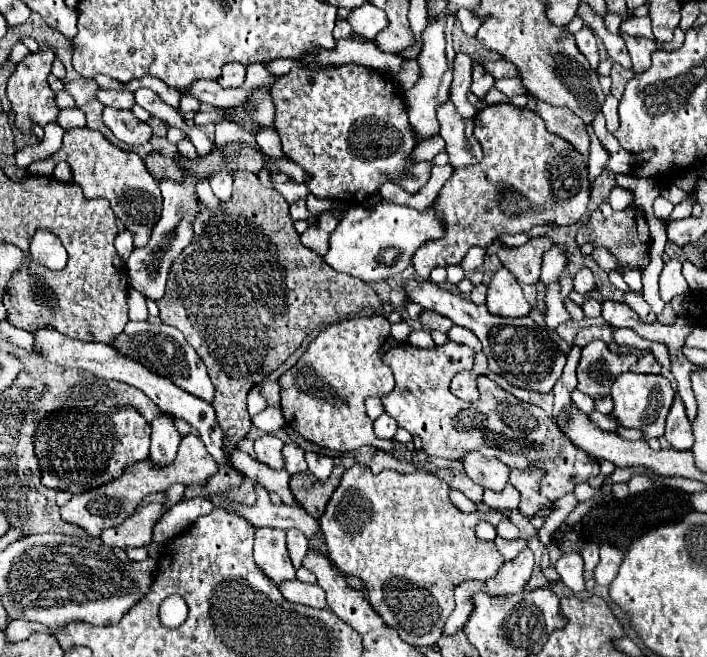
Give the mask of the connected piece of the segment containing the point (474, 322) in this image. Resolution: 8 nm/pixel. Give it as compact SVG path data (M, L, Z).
M408 279L406 281L406 293L412 301L420 303L426 309L432 309L448 319L452 319L456 325L470 329L480 341L482 341L482 353L488 357L488 369L502 375L508 383L530 389L538 393L552 391L554 383L562 375L562 367L566 363L566 355L558 351L556 343L548 337L544 329L540 329L530 317L520 319L506 319L490 315L484 305L476 305L460 295L452 295L446 289L440 289L430 279Z

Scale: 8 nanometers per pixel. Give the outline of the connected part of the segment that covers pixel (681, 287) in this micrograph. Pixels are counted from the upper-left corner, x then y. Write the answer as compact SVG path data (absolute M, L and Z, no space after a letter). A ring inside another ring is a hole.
M675 259L664 264L659 277L659 292L664 302L670 302L675 296L685 294L689 286L682 274L682 264Z

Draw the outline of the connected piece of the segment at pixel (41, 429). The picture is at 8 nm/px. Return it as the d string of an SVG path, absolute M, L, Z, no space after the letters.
M130 405L94 409L54 411L40 421L36 431L36 449L42 465L42 483L52 489L68 489L70 493L88 491L122 475L124 467L146 459L150 451L150 425L140 411Z

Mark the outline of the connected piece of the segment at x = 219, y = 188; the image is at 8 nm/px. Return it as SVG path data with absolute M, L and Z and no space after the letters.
M218 171L210 177L210 185L212 185L212 191L214 195L220 199L220 201L226 201L230 199L232 195L232 175L226 173L226 171Z

